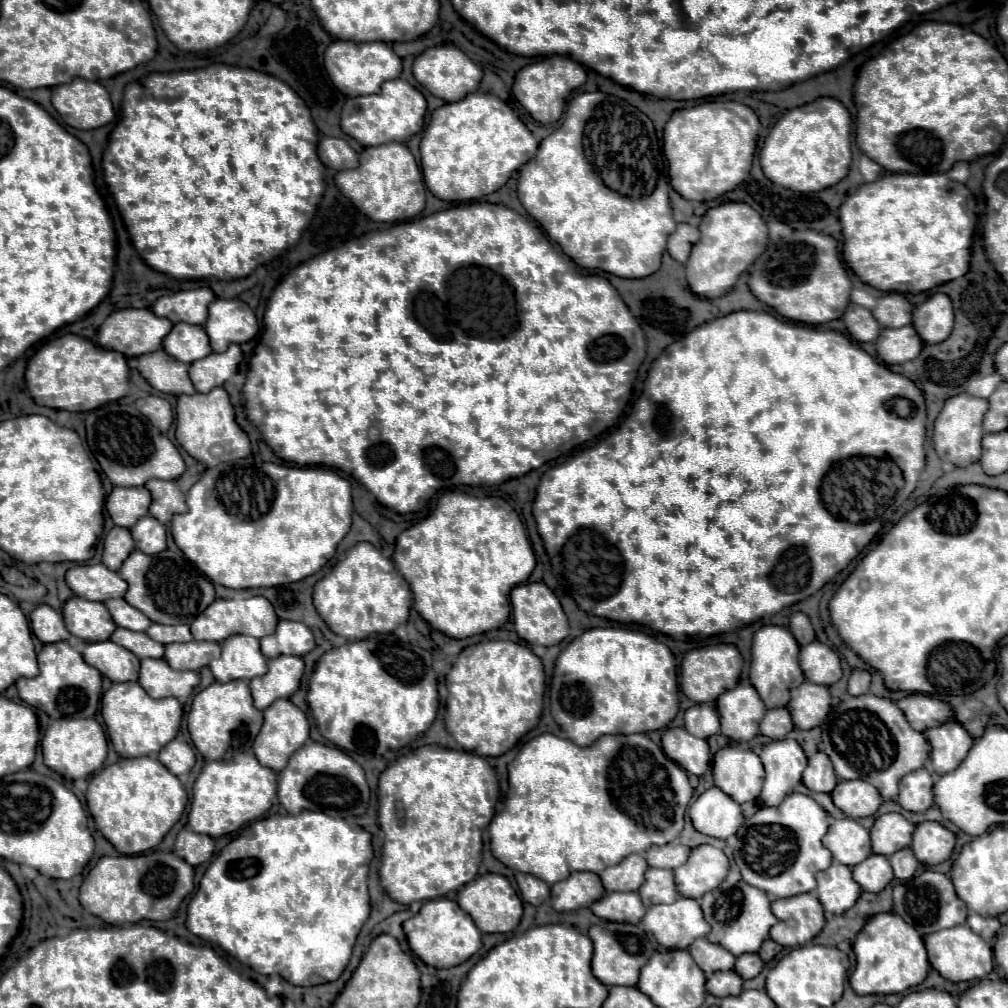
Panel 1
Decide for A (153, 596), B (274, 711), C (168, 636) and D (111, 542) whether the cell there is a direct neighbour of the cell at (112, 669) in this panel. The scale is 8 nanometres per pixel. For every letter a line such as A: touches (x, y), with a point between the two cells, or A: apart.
A: apart
B: apart
C: apart
D: apart

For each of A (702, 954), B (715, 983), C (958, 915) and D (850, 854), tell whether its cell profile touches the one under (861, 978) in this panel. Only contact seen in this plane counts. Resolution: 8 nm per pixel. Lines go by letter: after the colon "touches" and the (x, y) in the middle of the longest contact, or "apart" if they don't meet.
A: apart
B: apart
C: touches (907, 923)
D: apart

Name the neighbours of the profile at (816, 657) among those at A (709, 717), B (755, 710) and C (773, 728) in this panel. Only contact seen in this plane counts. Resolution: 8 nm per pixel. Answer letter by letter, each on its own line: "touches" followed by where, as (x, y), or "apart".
A: apart
B: apart
C: apart

